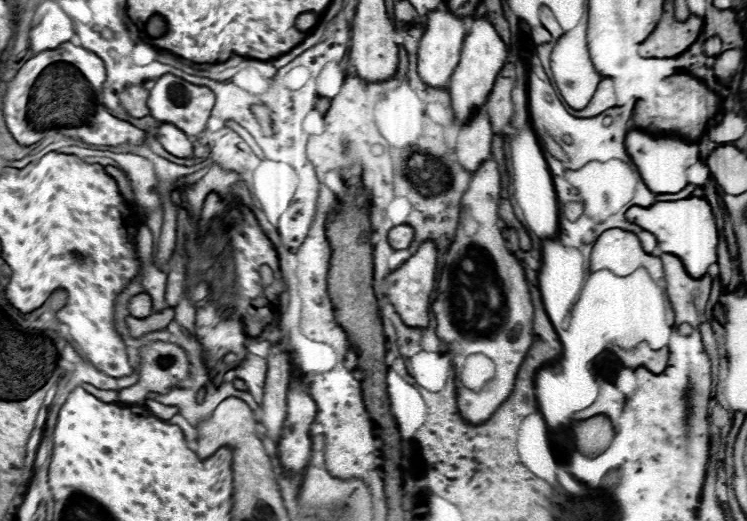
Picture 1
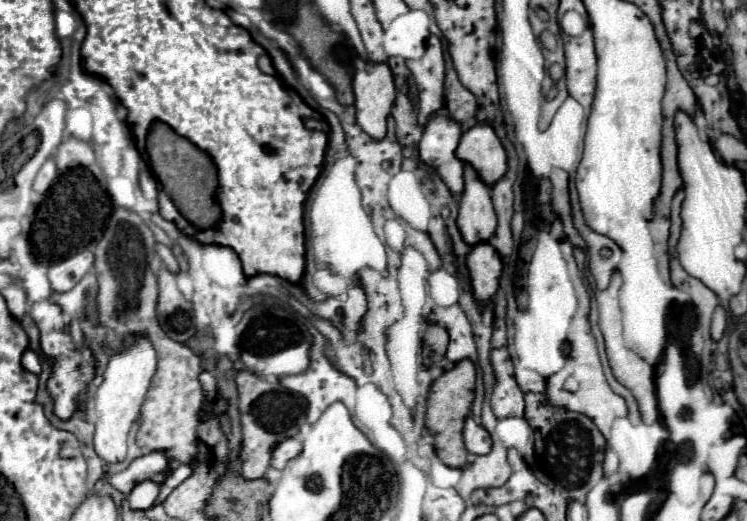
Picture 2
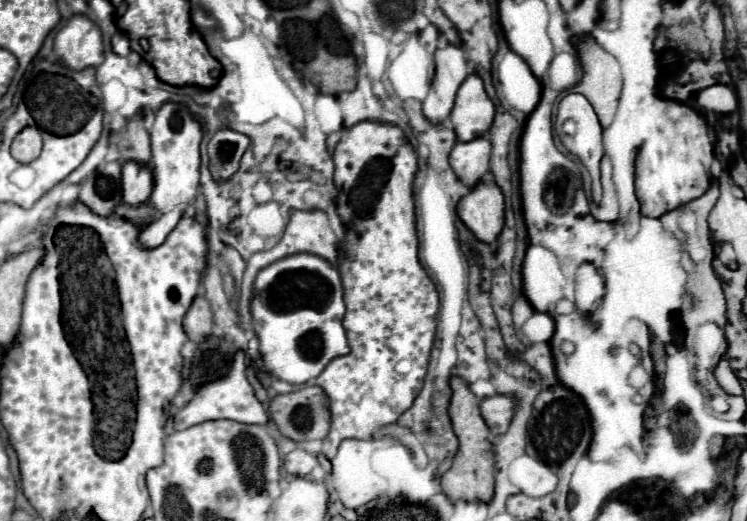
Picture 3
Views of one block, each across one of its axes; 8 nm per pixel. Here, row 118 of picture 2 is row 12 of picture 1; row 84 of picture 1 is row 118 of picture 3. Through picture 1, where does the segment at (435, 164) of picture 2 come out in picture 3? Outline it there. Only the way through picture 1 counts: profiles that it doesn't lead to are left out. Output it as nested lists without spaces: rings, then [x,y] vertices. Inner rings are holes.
[[[442,44],[436,48],[436,72],[430,84],[430,92],[422,102],[424,116],[430,122],[442,122],[450,116],[456,92],[466,80],[466,56],[460,44]]]

